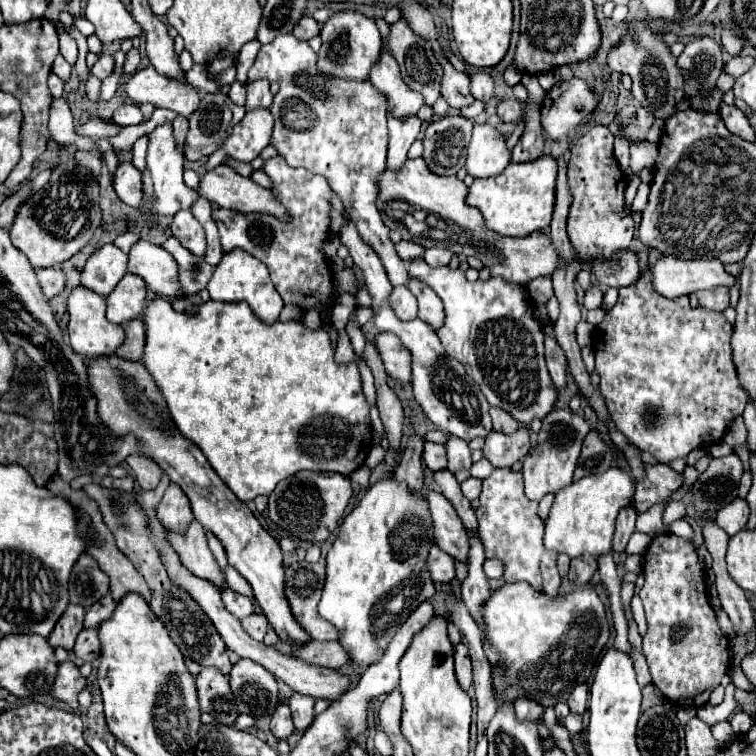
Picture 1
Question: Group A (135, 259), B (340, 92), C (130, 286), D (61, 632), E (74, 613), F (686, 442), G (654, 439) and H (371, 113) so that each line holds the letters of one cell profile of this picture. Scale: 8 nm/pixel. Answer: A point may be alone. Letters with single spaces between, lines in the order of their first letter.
A
B H
C
D E
F G

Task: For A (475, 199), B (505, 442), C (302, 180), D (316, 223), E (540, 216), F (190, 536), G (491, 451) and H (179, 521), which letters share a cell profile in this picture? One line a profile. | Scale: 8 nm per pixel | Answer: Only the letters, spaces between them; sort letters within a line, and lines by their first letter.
A E
B G
C D
F
H

